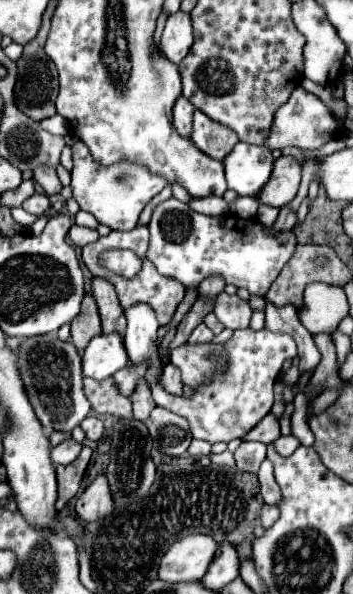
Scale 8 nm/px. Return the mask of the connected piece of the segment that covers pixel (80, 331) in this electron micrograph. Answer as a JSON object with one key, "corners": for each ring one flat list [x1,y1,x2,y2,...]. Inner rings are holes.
{"corners":[[85,295,81,303,81,313,71,321,71,339,73,345,83,353,87,343,97,335,101,335,101,319,95,301,91,299,91,295]]}

